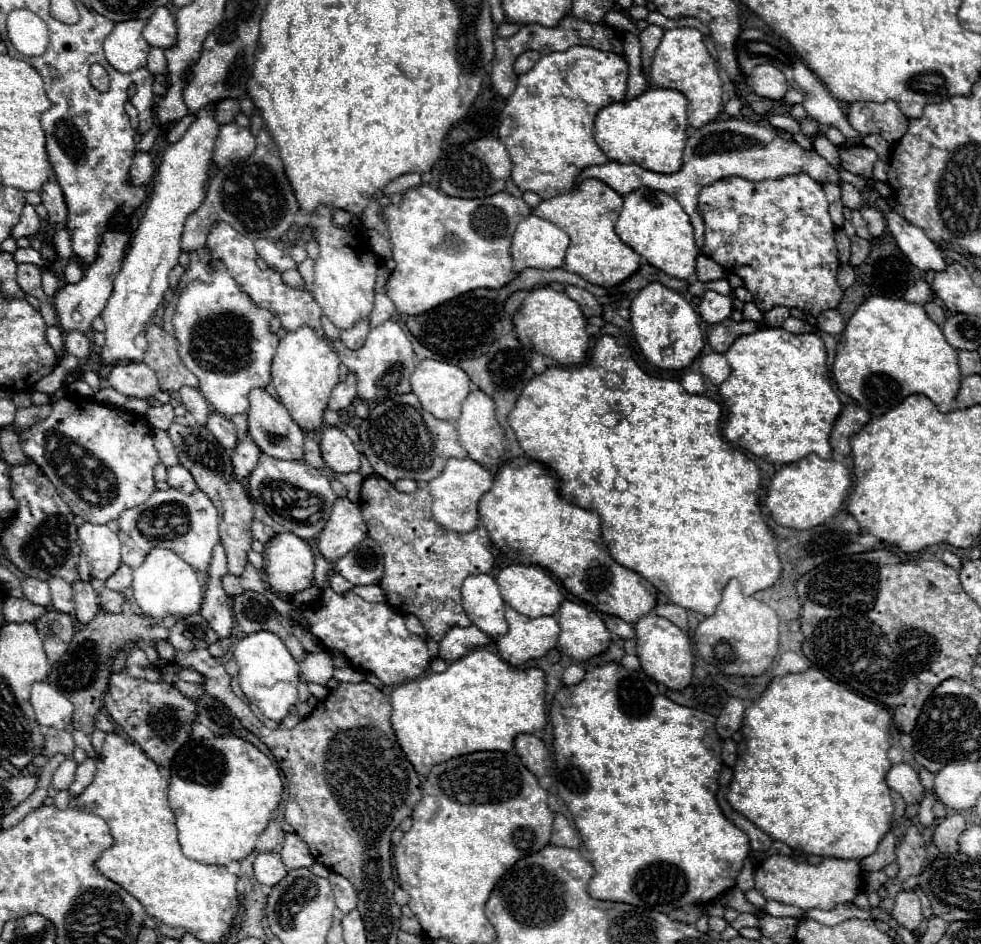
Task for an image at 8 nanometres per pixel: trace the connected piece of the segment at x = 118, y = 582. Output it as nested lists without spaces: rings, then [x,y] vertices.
[[[121,564],[119,566],[119,570],[111,576],[111,578],[107,578],[105,580],[105,586],[107,588],[111,588],[111,590],[115,590],[115,592],[123,592],[125,588],[129,588],[131,586],[131,566],[127,566],[127,564]]]

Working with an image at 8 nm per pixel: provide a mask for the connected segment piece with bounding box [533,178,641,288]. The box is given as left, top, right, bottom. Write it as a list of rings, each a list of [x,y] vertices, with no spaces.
[[[587,178],[581,184],[577,184],[571,192],[543,200],[533,212],[539,218],[549,220],[561,230],[565,230],[567,236],[571,238],[565,256],[565,268],[569,272],[579,274],[591,284],[603,288],[615,288],[623,284],[629,276],[633,276],[641,266],[641,256],[635,254],[629,246],[625,246],[613,230],[621,206],[623,198],[611,186],[607,186],[603,180]]]

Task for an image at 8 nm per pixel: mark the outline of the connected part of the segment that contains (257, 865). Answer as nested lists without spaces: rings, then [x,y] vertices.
[[[275,852],[257,854],[253,868],[255,868],[255,878],[267,886],[275,886],[287,876],[287,866],[283,866],[281,858]]]

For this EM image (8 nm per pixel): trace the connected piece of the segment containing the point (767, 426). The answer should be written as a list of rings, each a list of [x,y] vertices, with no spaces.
[[[759,328],[739,336],[725,352],[731,376],[719,386],[727,406],[723,436],[771,464],[791,464],[807,454],[831,458],[829,432],[841,402],[827,376],[825,344],[817,334]]]

